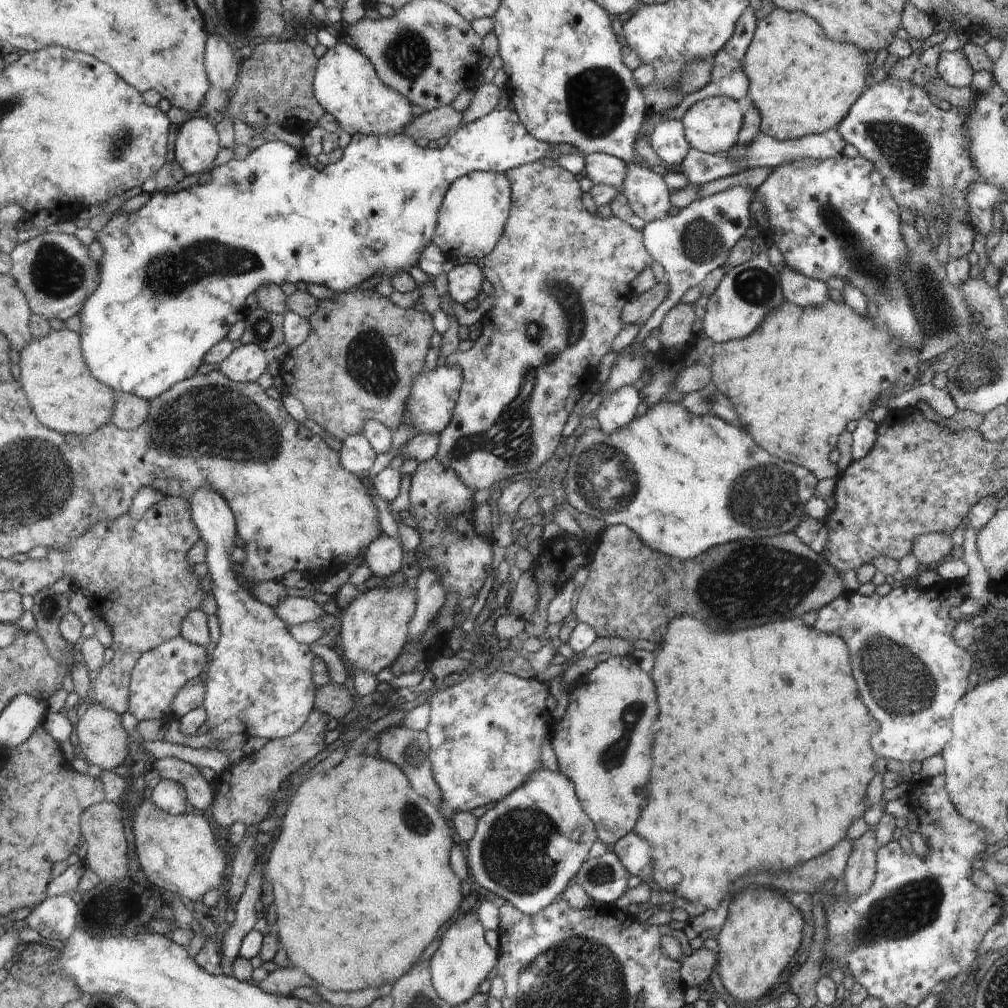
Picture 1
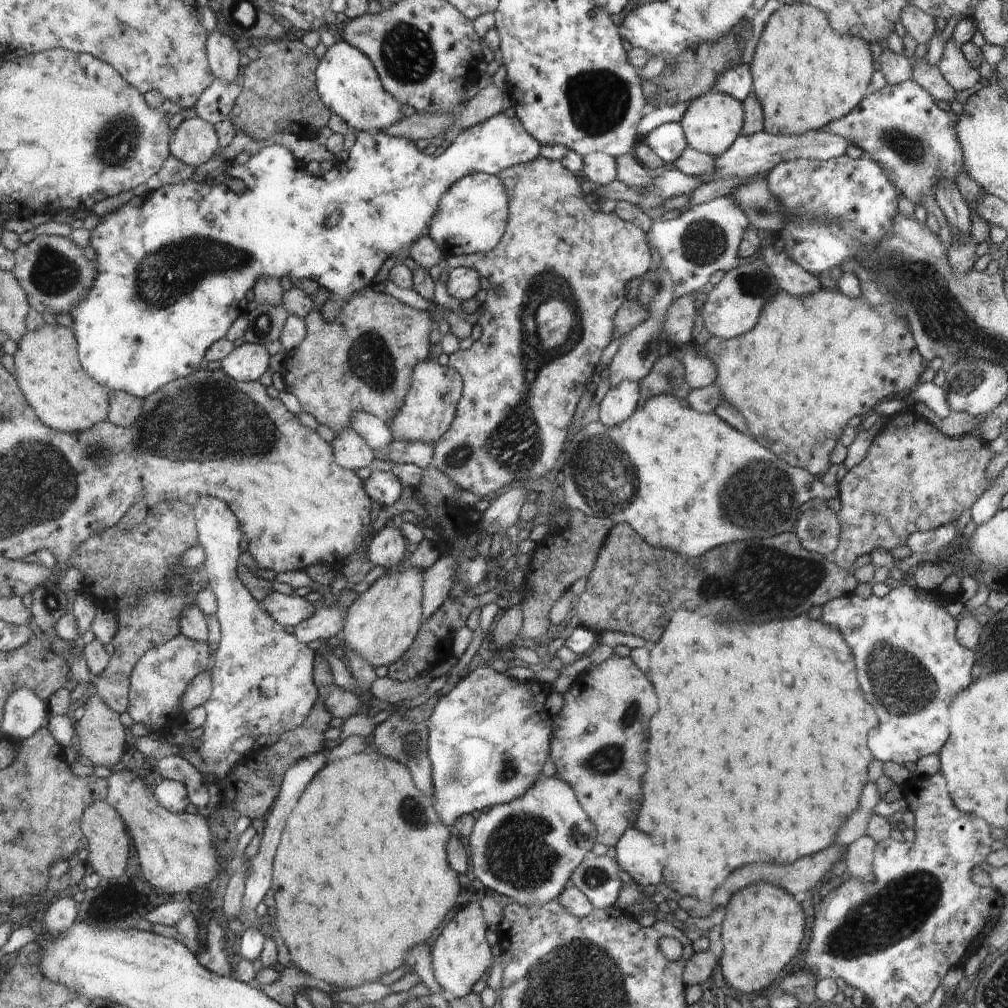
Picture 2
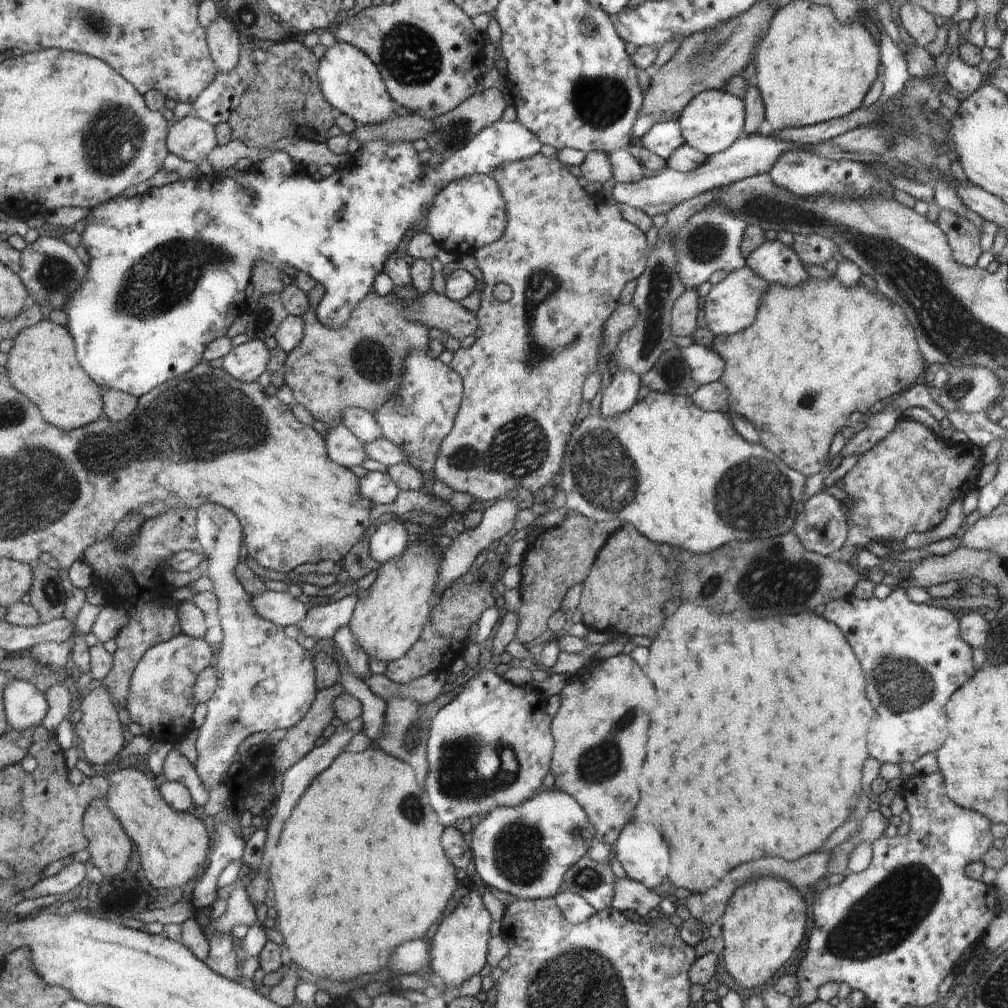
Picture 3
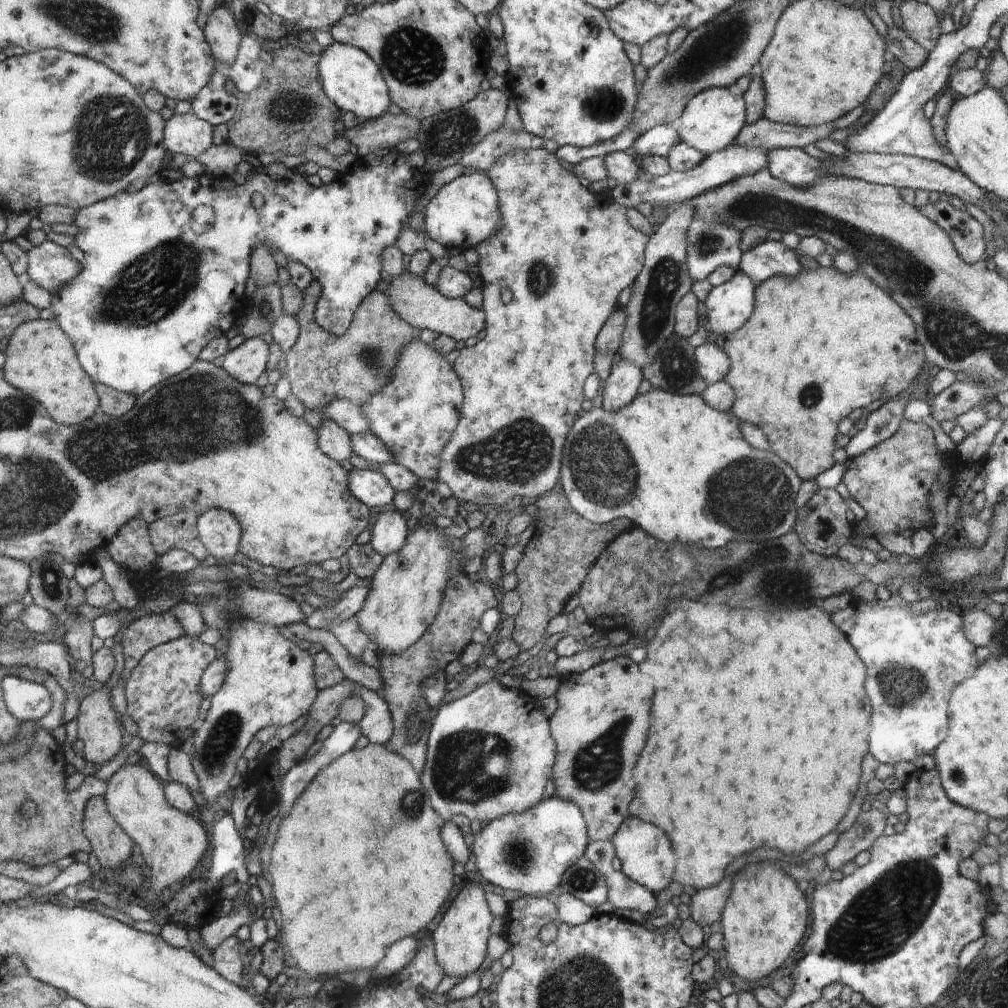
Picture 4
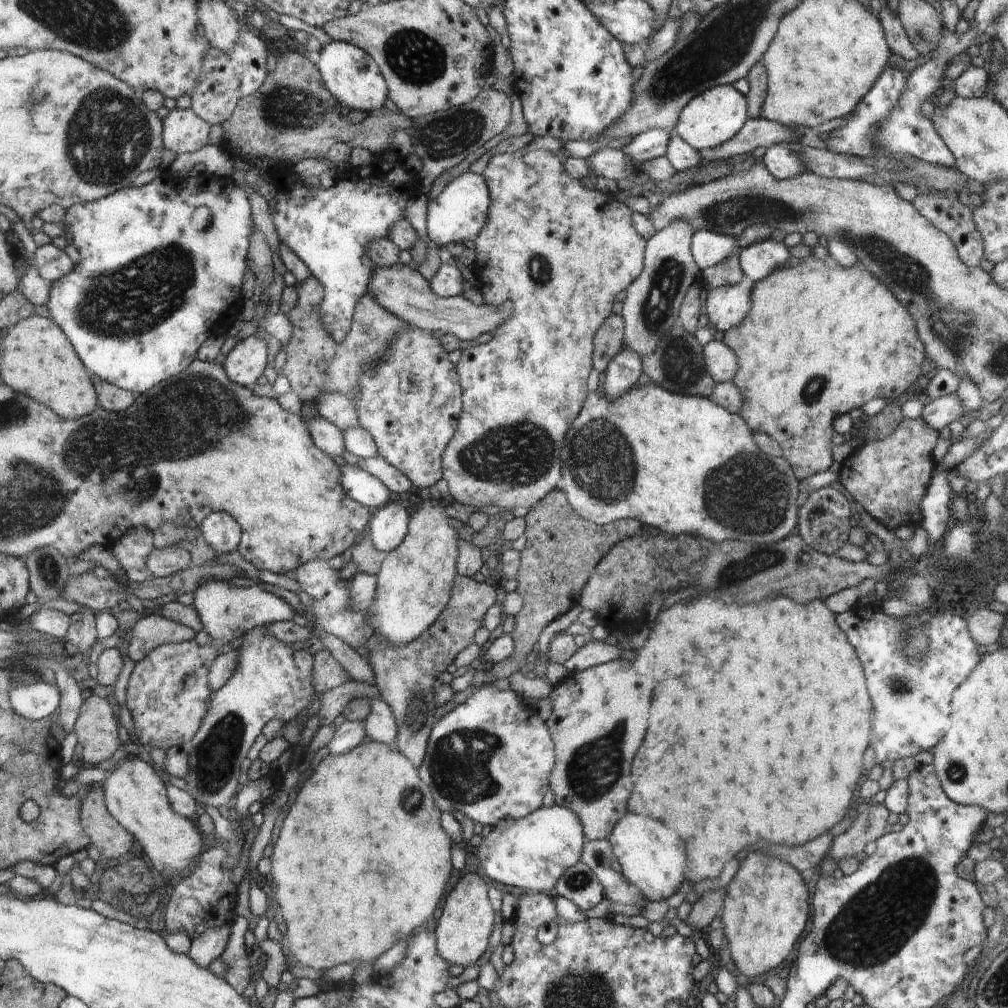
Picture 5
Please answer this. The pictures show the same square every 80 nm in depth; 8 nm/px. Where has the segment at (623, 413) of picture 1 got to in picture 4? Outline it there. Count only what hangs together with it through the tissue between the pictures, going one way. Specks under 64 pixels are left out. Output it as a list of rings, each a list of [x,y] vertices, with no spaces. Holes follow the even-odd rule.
[[[618,358],[604,382],[602,406],[607,411],[617,411],[629,405],[638,394],[643,371],[631,360]]]

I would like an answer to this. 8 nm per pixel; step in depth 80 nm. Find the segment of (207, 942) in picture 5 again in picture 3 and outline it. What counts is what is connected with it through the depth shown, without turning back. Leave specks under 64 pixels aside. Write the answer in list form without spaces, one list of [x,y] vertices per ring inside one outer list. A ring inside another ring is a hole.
[[[241,881],[233,884],[234,889],[227,899],[225,912],[205,928],[206,937],[210,937],[213,931],[216,933],[232,934],[232,928],[238,924],[250,926],[256,921],[256,905],[250,902],[246,888]],[[243,888],[243,889],[242,889]]]

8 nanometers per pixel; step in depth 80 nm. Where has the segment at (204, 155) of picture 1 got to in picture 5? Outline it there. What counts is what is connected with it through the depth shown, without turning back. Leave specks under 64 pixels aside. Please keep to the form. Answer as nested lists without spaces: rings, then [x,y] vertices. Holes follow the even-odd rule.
[[[191,108],[172,109],[164,118],[163,125],[164,146],[174,154],[193,153],[209,144],[211,124],[204,122]]]

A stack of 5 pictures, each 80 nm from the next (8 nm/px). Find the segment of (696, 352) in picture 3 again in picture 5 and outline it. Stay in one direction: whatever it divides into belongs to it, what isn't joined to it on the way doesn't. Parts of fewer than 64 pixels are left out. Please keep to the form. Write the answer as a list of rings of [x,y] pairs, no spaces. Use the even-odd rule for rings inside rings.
[[[710,341],[703,346],[709,373],[716,382],[732,381],[738,370],[737,354],[724,342]]]

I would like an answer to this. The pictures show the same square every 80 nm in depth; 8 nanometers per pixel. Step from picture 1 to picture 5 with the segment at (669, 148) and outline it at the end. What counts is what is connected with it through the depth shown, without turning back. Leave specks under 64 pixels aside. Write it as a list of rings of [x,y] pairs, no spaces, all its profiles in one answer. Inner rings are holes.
[[[648,129],[632,137],[621,150],[637,170],[642,164],[666,154],[669,136],[664,129]]]

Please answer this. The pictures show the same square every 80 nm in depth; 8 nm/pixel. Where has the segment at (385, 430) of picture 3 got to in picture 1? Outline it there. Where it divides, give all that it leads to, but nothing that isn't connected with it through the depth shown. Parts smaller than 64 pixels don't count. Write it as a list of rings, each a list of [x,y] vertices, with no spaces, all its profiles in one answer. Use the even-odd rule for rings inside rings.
[[[436,366],[424,369],[416,376],[411,397],[408,399],[408,410],[405,420],[412,422],[416,432],[439,435],[450,422],[456,406],[459,390],[462,388],[463,374],[459,366]]]

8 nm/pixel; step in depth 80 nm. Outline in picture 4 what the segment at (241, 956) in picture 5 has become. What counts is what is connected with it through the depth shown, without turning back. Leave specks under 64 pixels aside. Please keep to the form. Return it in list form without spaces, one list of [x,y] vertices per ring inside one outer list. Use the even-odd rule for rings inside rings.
[[[236,935],[229,936],[212,953],[214,956],[214,970],[219,971],[228,982],[239,986],[242,981],[242,961],[240,960],[241,946]]]

